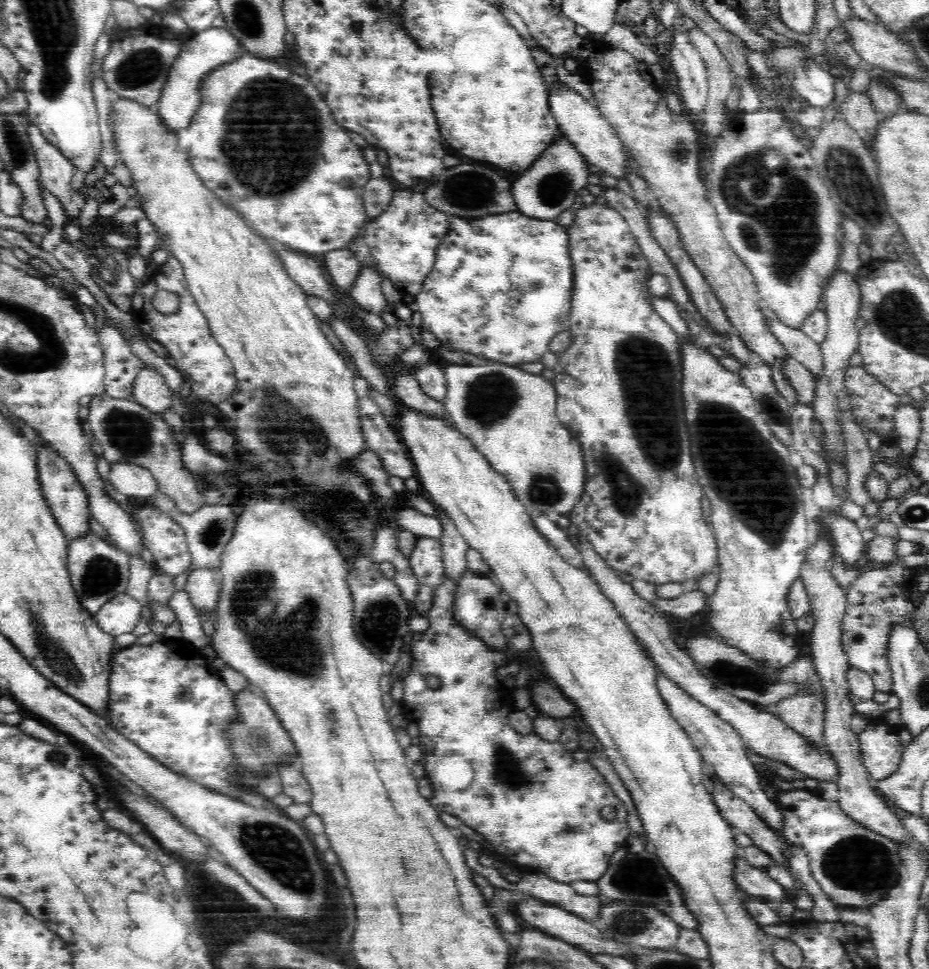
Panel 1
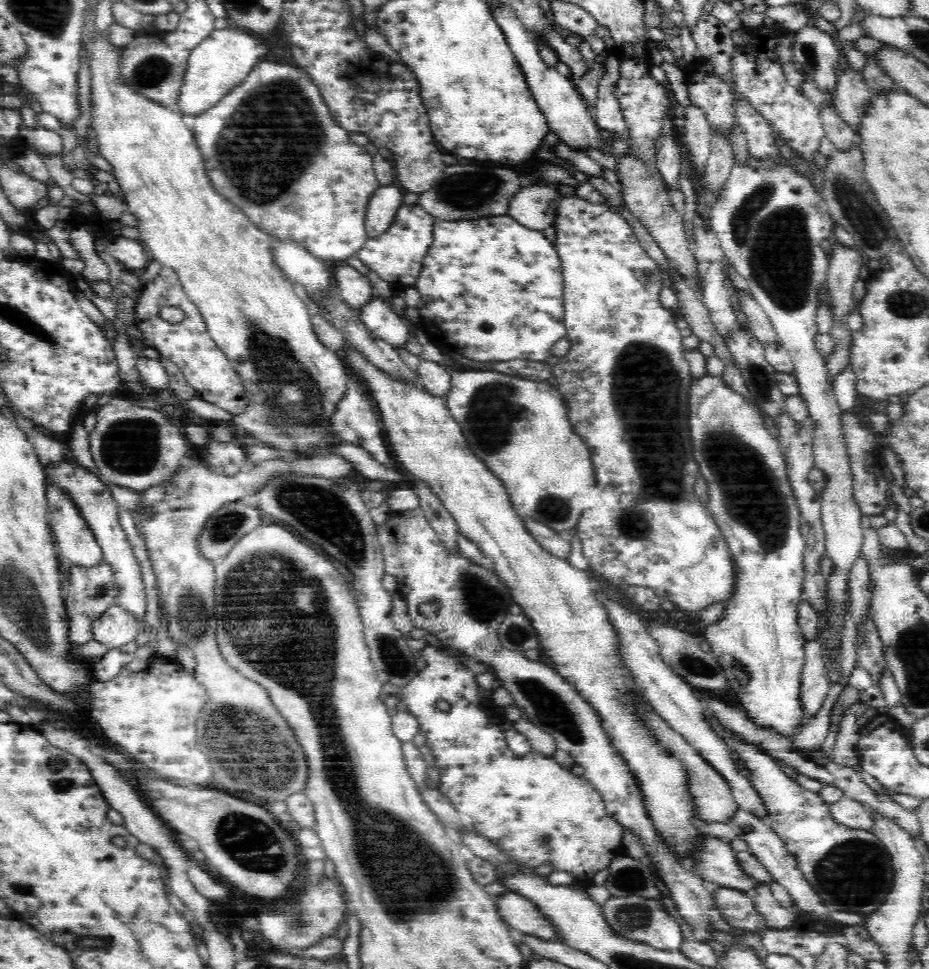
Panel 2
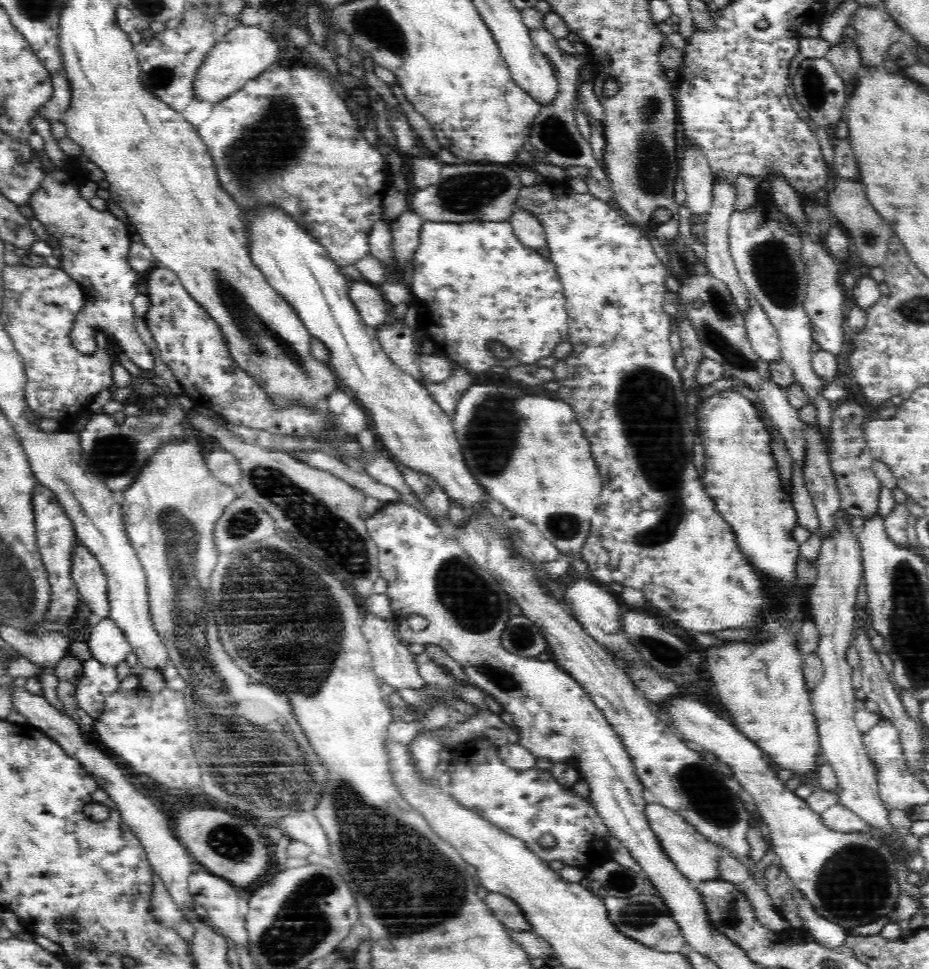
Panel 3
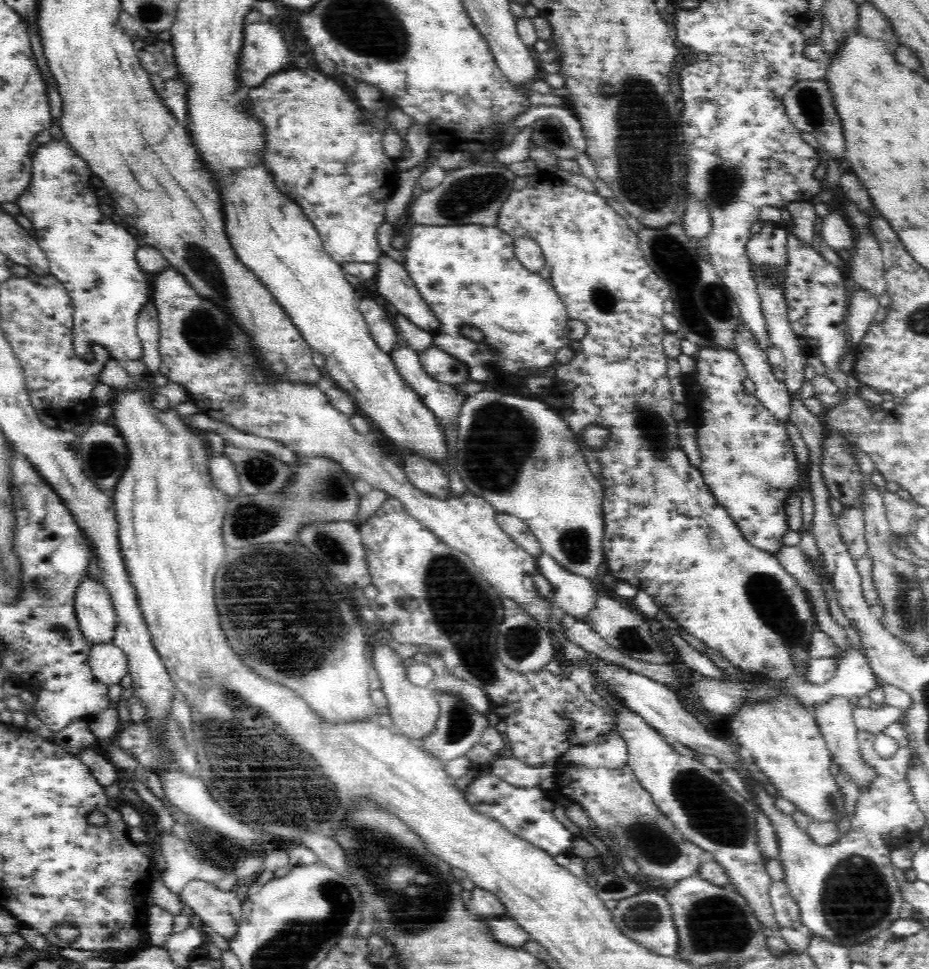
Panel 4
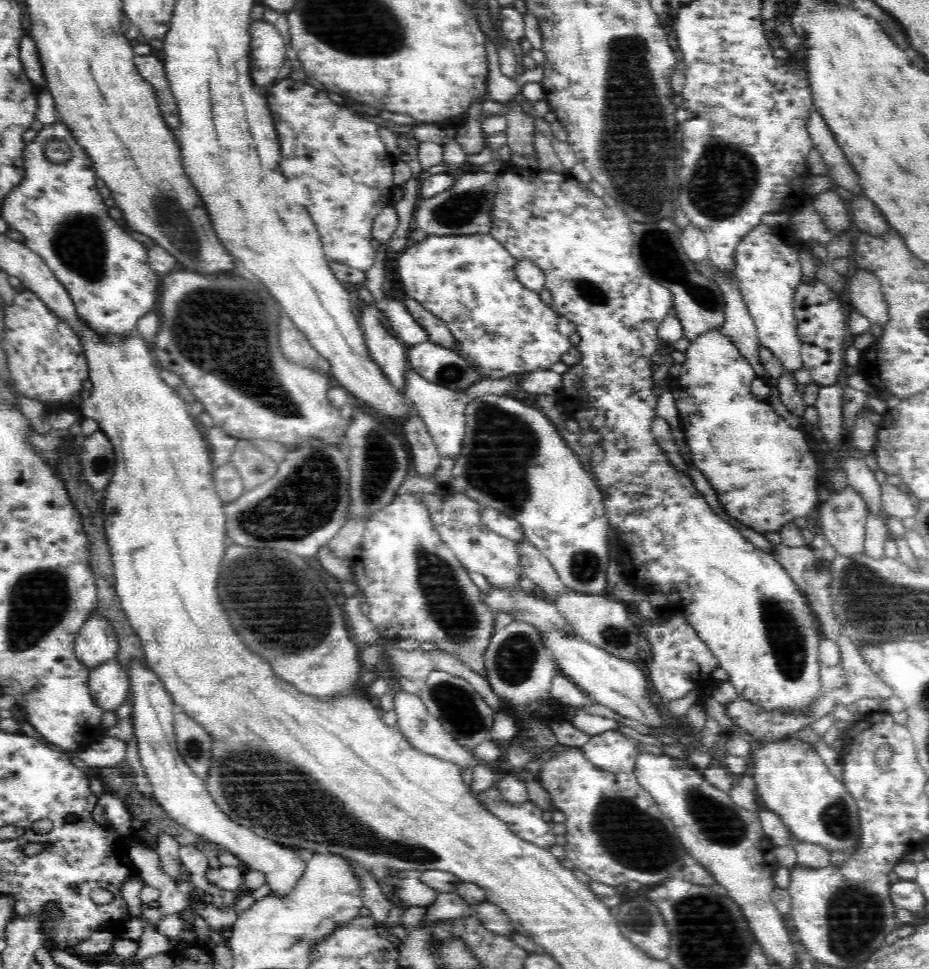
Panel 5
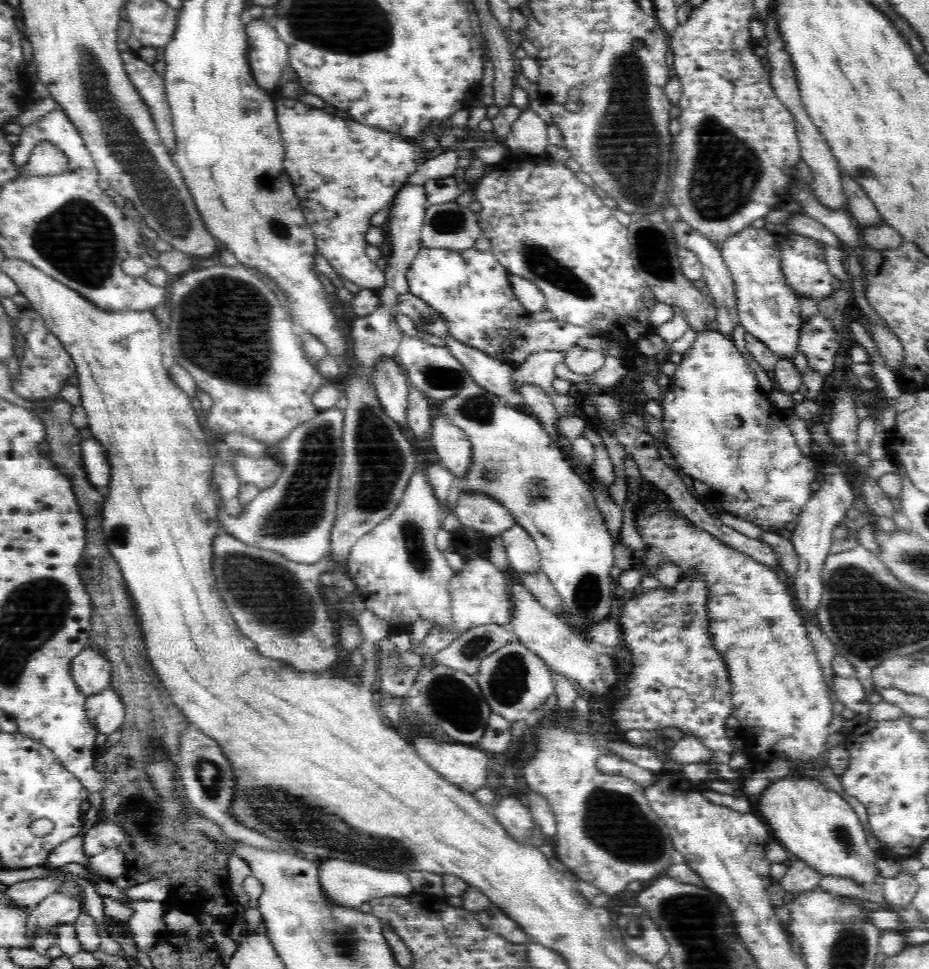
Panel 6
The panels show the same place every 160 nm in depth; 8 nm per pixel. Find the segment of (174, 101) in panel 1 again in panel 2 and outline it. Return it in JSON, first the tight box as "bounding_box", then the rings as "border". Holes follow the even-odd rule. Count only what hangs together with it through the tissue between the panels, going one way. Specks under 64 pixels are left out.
{"bounding_box":[176,28,268,120],"border":[[[240,28],[215,29],[196,46],[192,48],[187,63],[187,72],[183,76],[182,88],[178,94],[176,110],[180,110],[186,120],[214,106],[222,96],[230,92],[235,85],[242,84],[258,62],[263,61],[268,48],[250,31]]]}

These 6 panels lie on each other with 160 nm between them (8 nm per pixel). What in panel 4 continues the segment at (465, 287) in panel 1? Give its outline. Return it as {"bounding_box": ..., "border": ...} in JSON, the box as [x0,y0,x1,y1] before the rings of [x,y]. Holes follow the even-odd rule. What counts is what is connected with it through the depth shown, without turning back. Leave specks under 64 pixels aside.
{"bounding_box":[404,223,571,381],"border":[[[416,223],[404,248],[405,269],[421,297],[438,317],[438,328],[432,333],[433,344],[448,354],[460,359],[468,367],[472,381],[488,380],[494,373],[515,375],[524,368],[550,367],[558,350],[568,347],[571,340],[566,337],[568,316],[566,305],[554,292],[552,284],[540,274],[528,272],[512,254],[514,238],[495,225],[442,224],[424,225]],[[466,280],[478,280],[476,284],[464,286]],[[462,324],[476,326],[486,336],[484,342],[472,342],[460,333]],[[504,372],[504,374],[502,374]]]}

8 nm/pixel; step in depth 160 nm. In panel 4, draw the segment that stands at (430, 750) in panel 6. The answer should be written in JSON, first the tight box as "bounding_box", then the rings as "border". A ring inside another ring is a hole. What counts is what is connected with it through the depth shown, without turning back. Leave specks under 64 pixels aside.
{"bounding_box":[370,644,439,740],"border":[[[378,644],[374,648],[374,652],[370,654],[370,661],[373,661],[373,668],[376,668],[376,672],[380,676],[382,682],[380,688],[388,700],[387,707],[393,720],[393,730],[400,733],[401,736],[406,735],[414,740],[422,740],[422,738],[430,736],[434,732],[439,718],[439,693],[434,688],[422,688],[410,683],[407,674],[404,674],[402,658],[399,655],[396,656],[396,651],[388,648],[386,644]]]}

